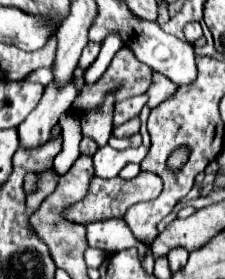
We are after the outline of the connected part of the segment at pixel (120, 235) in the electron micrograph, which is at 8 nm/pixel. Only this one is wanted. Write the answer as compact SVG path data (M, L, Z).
M124 218L92 222L86 226L86 230L88 230L88 244L94 248L100 248L104 252L128 250L138 244L138 240L132 236L132 230L128 228L128 224L124 224Z

